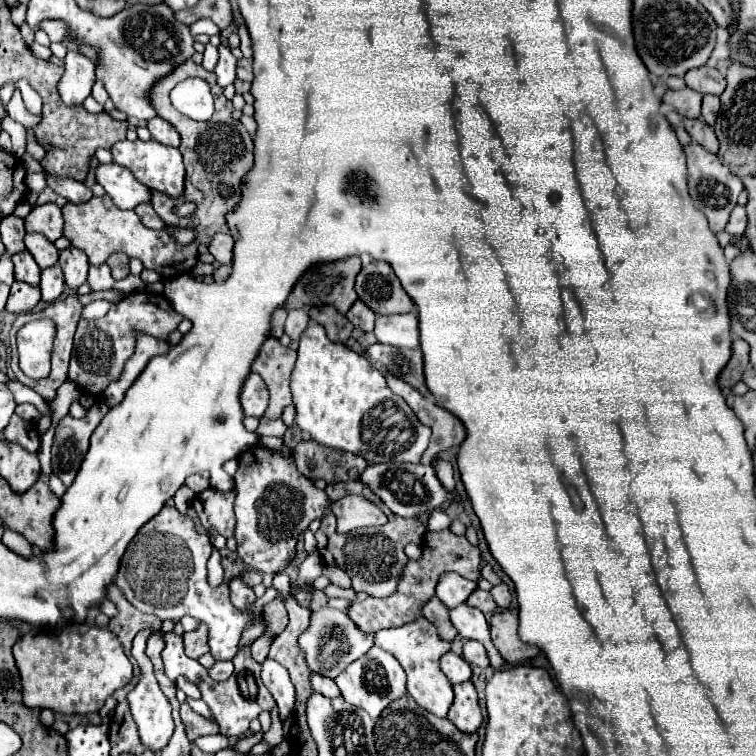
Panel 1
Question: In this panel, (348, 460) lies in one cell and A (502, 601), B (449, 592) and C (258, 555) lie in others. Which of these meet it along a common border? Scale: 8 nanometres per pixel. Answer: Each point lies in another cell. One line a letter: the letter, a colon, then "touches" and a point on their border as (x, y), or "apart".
A: apart
B: apart
C: touches (299, 470)

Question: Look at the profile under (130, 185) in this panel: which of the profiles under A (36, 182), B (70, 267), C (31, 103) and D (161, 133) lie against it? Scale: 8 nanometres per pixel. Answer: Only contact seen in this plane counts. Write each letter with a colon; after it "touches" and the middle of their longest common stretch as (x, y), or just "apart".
A: apart
B: apart
C: apart
D: apart

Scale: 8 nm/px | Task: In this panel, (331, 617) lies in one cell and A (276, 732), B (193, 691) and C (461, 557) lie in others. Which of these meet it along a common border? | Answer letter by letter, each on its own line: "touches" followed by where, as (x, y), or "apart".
A: apart
B: apart
C: touches (357, 626)

